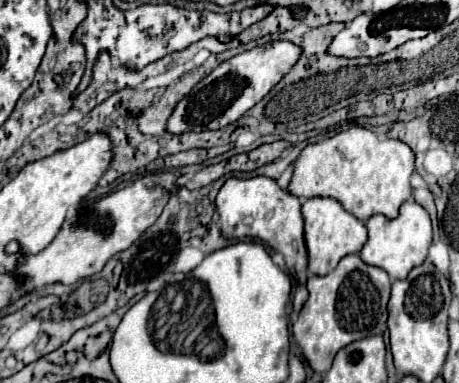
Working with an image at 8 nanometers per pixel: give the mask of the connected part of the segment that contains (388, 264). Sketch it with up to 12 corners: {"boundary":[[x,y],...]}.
{"boundary":[[414,199],[400,215],[372,215],[360,257],[406,279],[432,243],[428,211]]}

